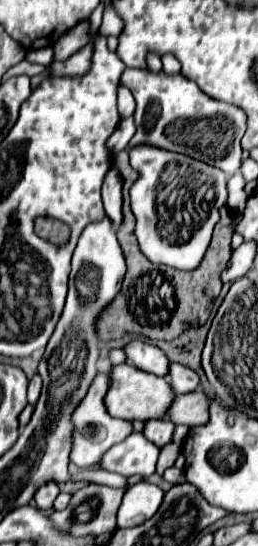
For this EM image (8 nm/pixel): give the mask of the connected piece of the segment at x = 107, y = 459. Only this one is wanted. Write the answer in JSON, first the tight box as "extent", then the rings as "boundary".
{"extent":[100,434,160,478],"boundary":[[[130,434],[124,442],[110,448],[100,462],[100,468],[122,476],[150,478],[156,472],[160,450],[144,438],[144,434]]]}

